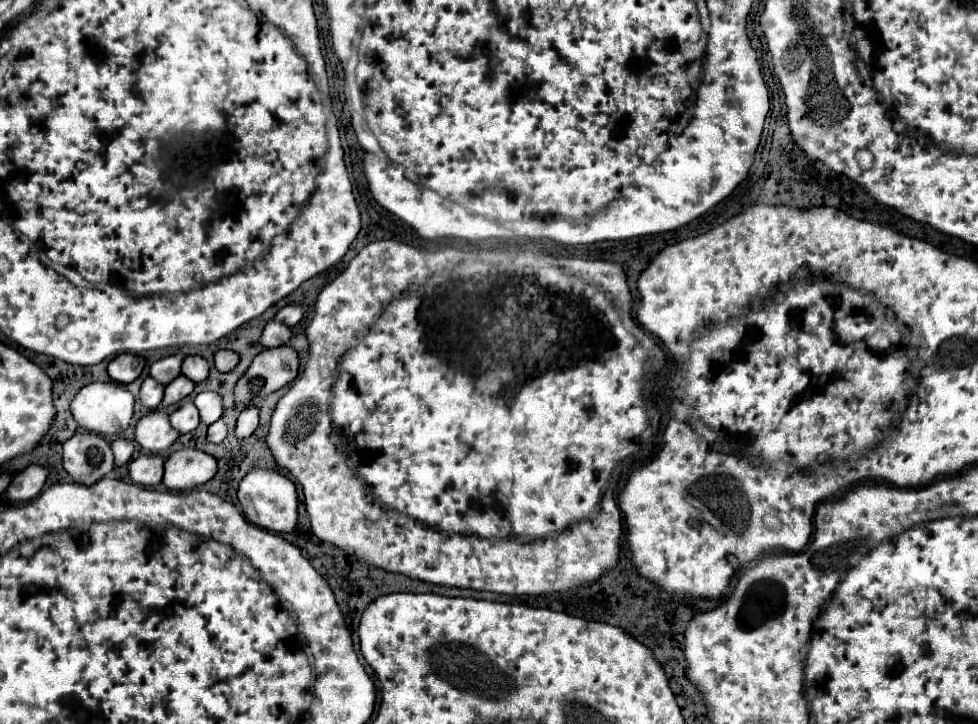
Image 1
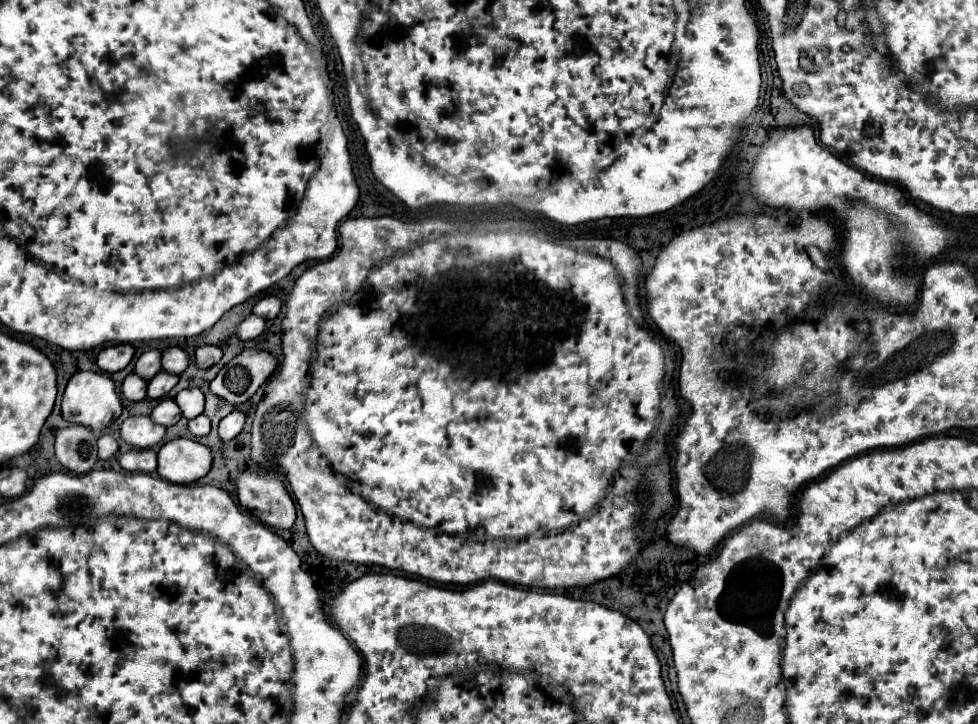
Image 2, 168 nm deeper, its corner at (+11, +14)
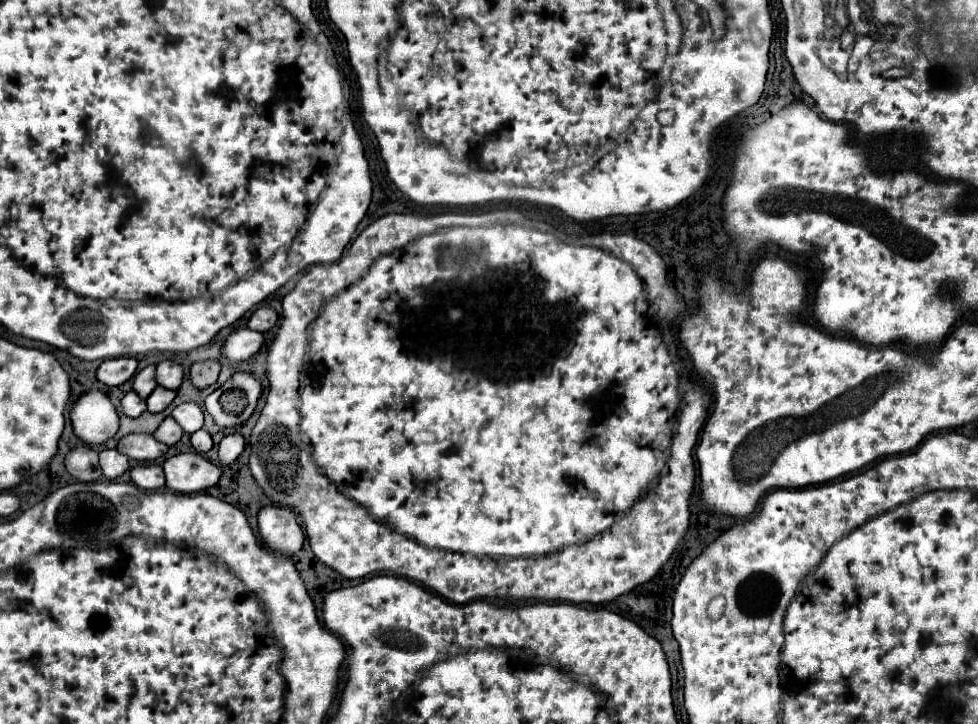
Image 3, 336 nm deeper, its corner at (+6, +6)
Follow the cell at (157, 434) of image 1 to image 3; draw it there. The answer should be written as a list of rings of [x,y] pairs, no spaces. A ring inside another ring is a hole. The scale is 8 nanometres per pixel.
[[[127,434],[119,440],[117,450],[125,456],[131,456],[137,462],[153,462],[167,452],[167,444],[161,444],[153,438],[153,434]]]

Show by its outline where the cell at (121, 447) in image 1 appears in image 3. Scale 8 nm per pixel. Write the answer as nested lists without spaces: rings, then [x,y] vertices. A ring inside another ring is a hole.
[[[115,448],[101,450],[99,452],[99,460],[101,460],[103,476],[109,478],[109,480],[115,480],[117,476],[121,476],[129,468],[129,458],[125,454],[117,452]]]

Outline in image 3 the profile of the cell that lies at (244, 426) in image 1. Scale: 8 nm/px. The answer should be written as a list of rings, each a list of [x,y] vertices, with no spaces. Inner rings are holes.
[[[239,432],[227,434],[219,444],[219,460],[223,464],[231,464],[233,460],[237,460],[237,456],[243,452],[243,448],[245,448],[245,440]]]

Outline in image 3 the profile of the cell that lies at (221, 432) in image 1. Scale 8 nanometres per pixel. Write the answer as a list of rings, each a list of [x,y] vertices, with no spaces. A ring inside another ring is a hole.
[[[203,428],[191,434],[191,444],[193,444],[193,448],[195,448],[199,454],[209,452],[209,450],[211,450],[211,446],[213,446],[209,432],[207,432],[207,430],[203,430]]]

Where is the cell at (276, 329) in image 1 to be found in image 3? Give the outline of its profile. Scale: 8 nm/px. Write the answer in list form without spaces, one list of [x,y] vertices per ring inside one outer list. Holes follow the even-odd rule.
[[[239,328],[227,336],[223,350],[231,362],[241,362],[251,358],[261,348],[261,344],[263,344],[263,334],[251,328]]]

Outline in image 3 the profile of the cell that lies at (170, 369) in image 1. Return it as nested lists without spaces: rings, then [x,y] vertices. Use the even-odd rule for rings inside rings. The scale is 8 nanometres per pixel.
[[[155,364],[145,366],[133,380],[133,390],[141,396],[147,398],[153,390],[157,388],[157,380],[155,380]]]

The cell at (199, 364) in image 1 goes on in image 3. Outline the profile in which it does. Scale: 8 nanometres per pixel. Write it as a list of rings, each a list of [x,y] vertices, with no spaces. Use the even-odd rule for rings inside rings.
[[[163,360],[157,364],[157,384],[169,390],[177,390],[183,382],[183,366],[173,360]]]

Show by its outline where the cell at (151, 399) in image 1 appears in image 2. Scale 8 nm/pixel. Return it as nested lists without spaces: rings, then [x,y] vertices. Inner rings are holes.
[[[128,374],[122,384],[122,394],[126,400],[132,400],[132,402],[144,400],[146,398],[146,382],[136,374]]]

